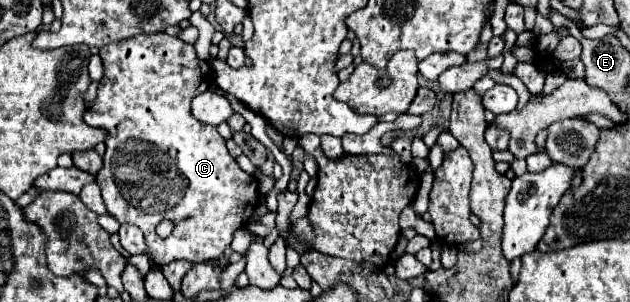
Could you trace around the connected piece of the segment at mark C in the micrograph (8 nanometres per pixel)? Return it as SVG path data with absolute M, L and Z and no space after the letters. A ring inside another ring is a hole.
M166 33L134 35L132 39L124 39L124 43L102 47L98 55L104 65L104 77L98 81L96 101L84 111L84 123L106 131L104 167L96 173L96 183L102 189L108 213L120 225L130 223L142 229L152 259L160 267L176 259L192 263L218 259L230 245L232 233L252 217L258 203L258 183L230 157L216 127L200 123L190 113L192 99L214 81L212 67L196 57L192 45ZM162 219L176 223L174 235L166 239L156 235L156 225Z

